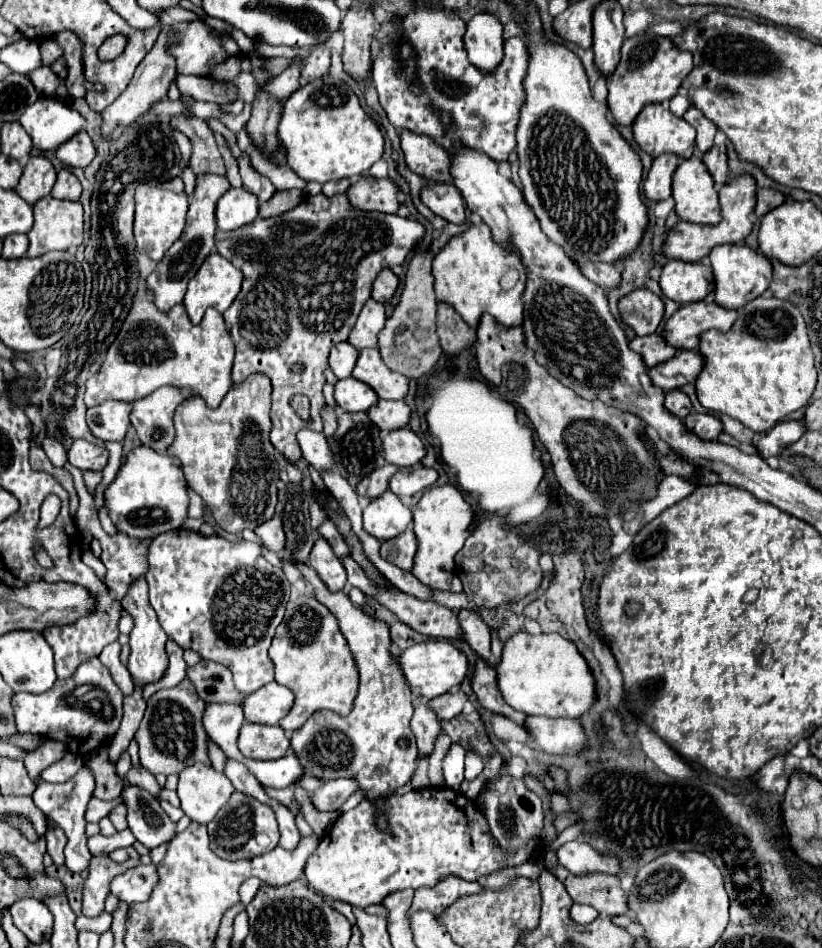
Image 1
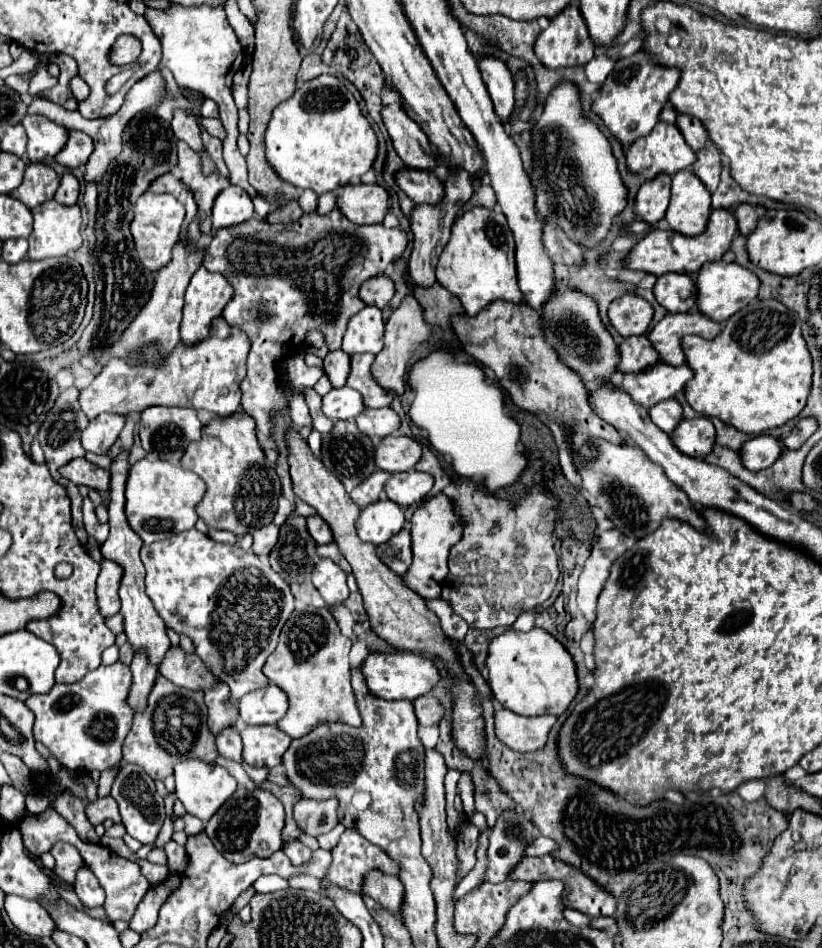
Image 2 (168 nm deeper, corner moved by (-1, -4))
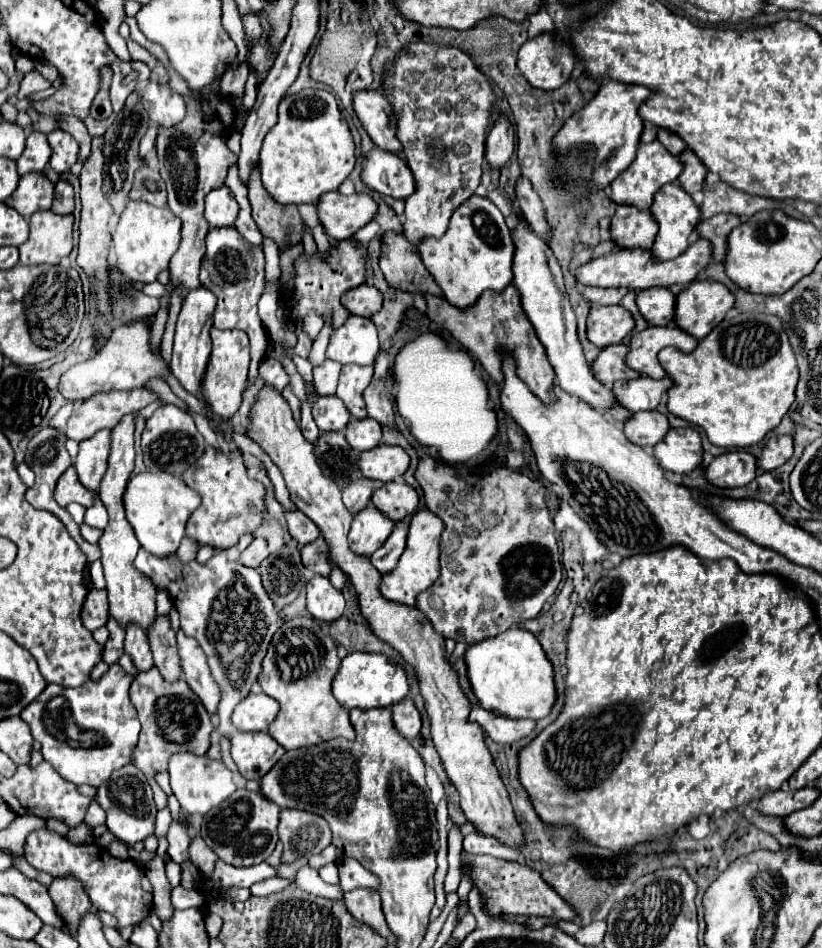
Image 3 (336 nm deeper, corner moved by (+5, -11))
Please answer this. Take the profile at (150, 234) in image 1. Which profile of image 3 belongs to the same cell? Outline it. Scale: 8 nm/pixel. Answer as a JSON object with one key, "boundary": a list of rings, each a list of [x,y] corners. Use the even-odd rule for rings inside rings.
{"boundary":[[[128,201],[112,233],[114,259],[120,273],[136,283],[156,281],[158,273],[168,267],[170,257],[176,253],[180,245],[180,239],[182,239],[180,227],[182,227],[182,221],[176,219],[168,209],[152,207],[150,203],[144,203],[144,201]]]}

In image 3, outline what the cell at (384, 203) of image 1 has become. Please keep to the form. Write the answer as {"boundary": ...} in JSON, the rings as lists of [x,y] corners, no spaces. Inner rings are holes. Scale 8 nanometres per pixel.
{"boundary":[[[324,193],[316,205],[318,219],[326,235],[334,241],[350,239],[360,227],[372,221],[378,211],[376,201],[370,195],[340,195]]]}

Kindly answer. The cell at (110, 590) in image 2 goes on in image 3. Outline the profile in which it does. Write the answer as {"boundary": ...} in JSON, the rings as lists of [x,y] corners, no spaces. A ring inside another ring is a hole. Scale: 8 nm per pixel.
{"boundary":[[[88,591],[80,617],[82,617],[82,625],[88,631],[96,631],[98,627],[104,627],[108,621],[106,591]]]}

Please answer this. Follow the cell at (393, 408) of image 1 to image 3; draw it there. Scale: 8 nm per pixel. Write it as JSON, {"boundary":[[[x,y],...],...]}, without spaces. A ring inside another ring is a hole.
{"boundary":[[[352,419],[344,431],[348,443],[354,447],[354,449],[360,449],[360,451],[366,451],[366,449],[372,449],[380,443],[380,437],[382,437],[382,427],[380,423],[376,423],[374,419]]]}

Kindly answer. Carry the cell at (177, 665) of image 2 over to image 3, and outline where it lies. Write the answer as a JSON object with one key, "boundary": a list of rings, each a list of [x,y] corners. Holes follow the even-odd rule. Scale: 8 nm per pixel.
{"boundary":[[[156,615],[148,627],[148,643],[154,655],[154,665],[168,681],[180,679],[180,659],[176,655],[176,633],[170,627],[168,615]]]}

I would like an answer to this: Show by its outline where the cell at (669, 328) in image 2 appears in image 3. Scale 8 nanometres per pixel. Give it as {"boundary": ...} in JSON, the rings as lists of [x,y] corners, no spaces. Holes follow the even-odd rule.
{"boundary":[[[676,325],[670,327],[646,327],[644,331],[636,333],[630,339],[628,345],[628,355],[626,355],[626,365],[640,375],[660,379],[664,377],[664,369],[660,367],[656,355],[660,349],[672,345],[680,349],[682,353],[690,353],[696,349],[696,339],[690,337],[688,333],[680,331]]]}

